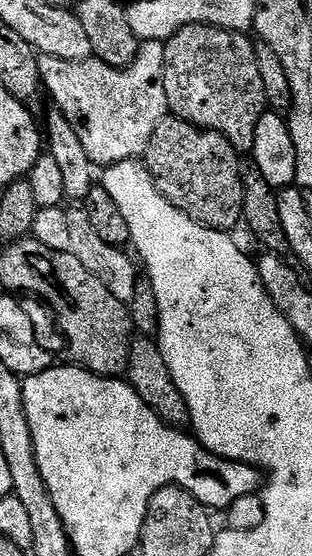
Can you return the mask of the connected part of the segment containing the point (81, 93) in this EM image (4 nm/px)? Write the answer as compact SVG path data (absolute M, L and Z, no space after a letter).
M152 37L149 43L140 43L140 51L134 57L131 67L111 67L98 58L82 61L66 61L58 57L40 55L40 77L45 92L52 94L55 108L63 111L71 121L82 141L86 156L94 165L101 163L101 168L107 169L113 163L124 163L127 159L139 160L145 154L158 123L169 114L168 98L164 88L164 70L166 69L166 53L164 43L159 38Z

